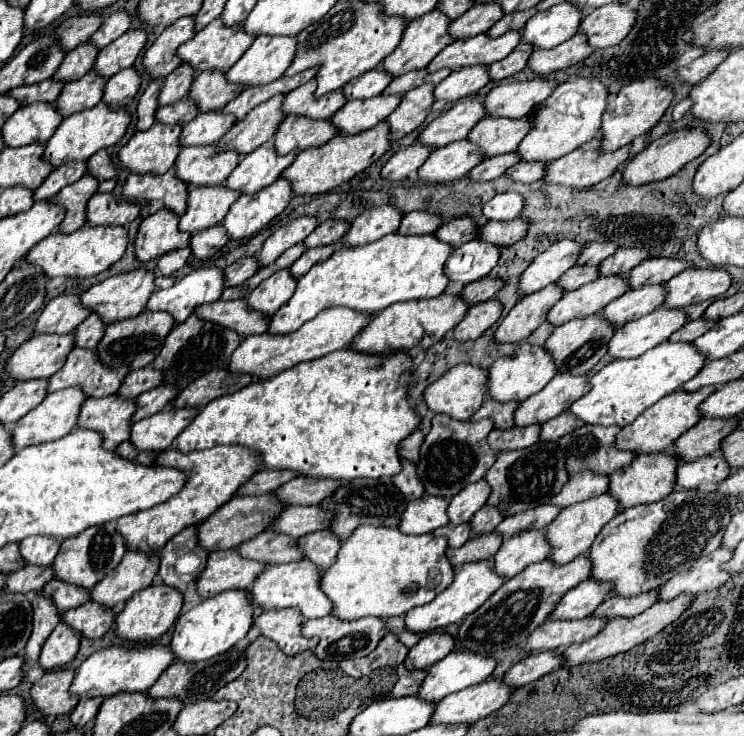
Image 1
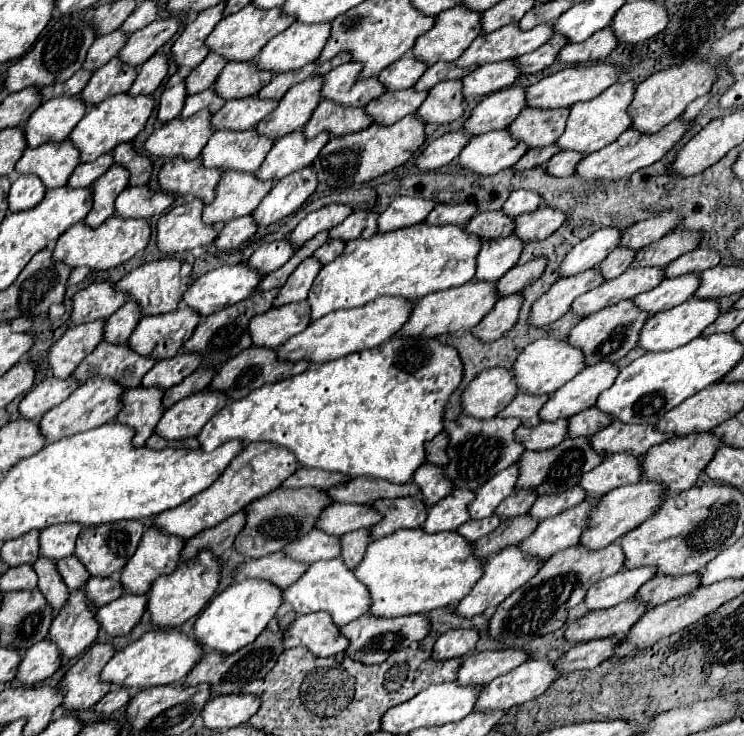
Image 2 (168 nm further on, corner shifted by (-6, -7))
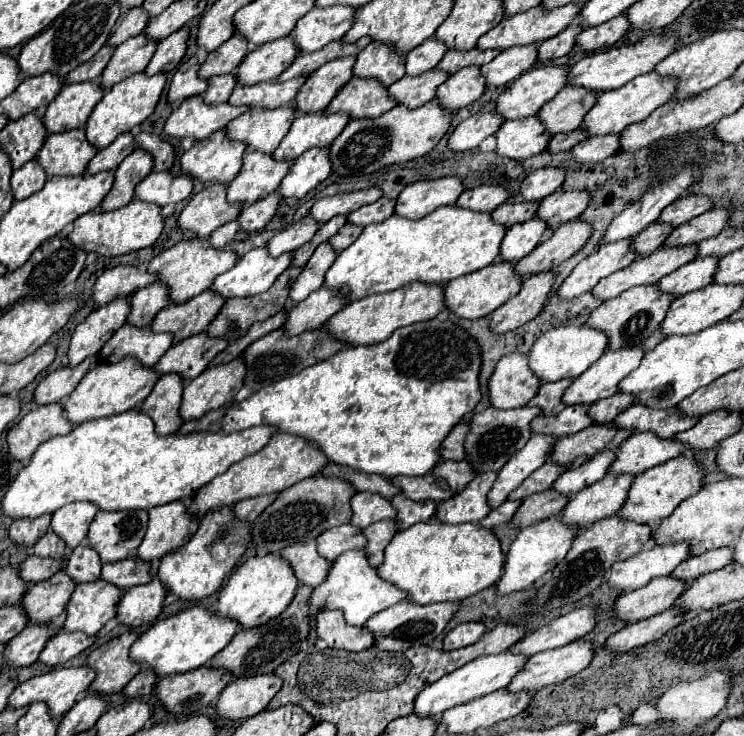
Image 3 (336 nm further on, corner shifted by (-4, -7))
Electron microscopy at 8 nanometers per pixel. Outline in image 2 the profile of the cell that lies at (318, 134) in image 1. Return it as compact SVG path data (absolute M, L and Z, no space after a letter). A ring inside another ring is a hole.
M323 100L319 102L319 106L315 108L313 116L301 132L309 140L321 132L329 132L331 136L345 136L371 126L371 122L373 120L369 120L363 108L341 108L337 104Z

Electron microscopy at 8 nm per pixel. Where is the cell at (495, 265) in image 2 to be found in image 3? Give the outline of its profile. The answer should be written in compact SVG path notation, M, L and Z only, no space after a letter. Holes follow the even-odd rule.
M531 218L527 222L513 224L501 242L501 260L519 262L541 242L545 230L547 224L541 218Z

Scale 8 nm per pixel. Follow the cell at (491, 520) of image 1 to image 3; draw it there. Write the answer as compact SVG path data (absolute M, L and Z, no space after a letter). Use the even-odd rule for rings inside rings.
M545 462L539 470L535 470L531 476L527 476L523 480L523 484L513 492L509 494L509 500L525 500L527 496L531 494L537 494L537 492L543 492L547 488L553 486L553 482L565 472L565 464L557 464L557 462Z

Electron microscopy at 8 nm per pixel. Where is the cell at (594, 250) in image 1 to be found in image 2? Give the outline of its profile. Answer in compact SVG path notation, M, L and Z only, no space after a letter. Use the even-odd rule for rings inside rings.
M661 212L659 216L637 222L623 232L623 236L619 240L619 246L639 250L639 248L659 240L661 236L669 234L679 224L679 220L681 220L681 216L677 212Z

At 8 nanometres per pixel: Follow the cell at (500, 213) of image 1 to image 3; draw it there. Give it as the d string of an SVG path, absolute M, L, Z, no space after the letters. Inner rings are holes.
M541 168L537 172L531 172L523 182L521 182L521 198L523 200L543 200L545 196L553 194L555 190L561 188L565 180L565 168Z

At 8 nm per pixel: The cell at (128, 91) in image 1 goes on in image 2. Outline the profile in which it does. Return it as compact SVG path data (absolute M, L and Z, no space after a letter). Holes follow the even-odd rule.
M157 52L155 56L151 56L145 64L137 68L137 78L131 84L131 88L127 90L127 94L129 96L153 94L157 86L161 84L161 80L165 78L165 74L167 74L167 58L161 52Z

